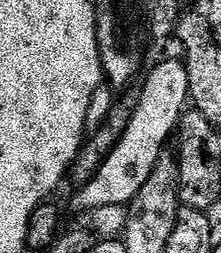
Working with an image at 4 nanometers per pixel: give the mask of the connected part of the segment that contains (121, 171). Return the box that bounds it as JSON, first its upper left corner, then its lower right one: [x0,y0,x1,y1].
[71,57,190,214]

